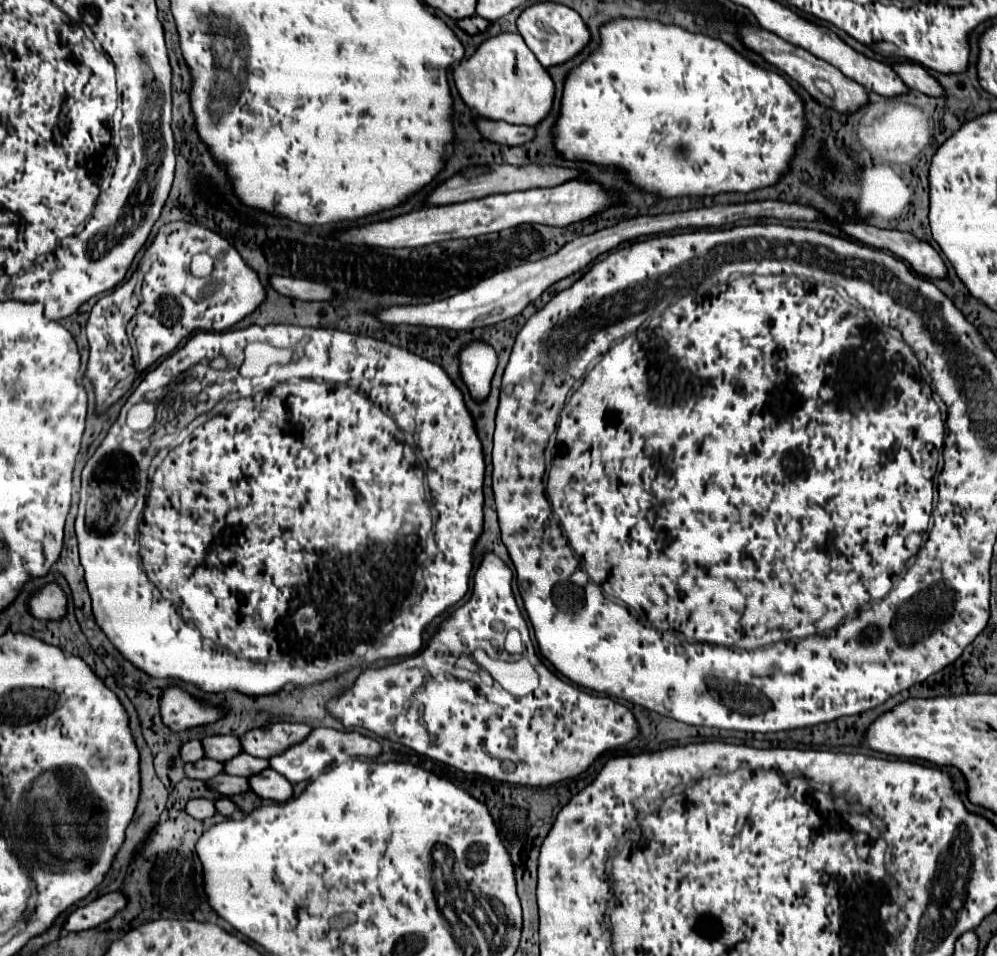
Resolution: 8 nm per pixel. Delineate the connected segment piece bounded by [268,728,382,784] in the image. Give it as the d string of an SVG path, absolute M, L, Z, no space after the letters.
M314 728L312 734L308 734L308 738L304 742L298 742L296 746L284 750L284 754L272 756L270 768L274 768L278 774L282 774L284 778L288 778L288 782L296 784L302 780L312 780L316 778L324 768L328 768L334 762L340 762L342 758L350 758L350 756L376 756L380 754L380 744L370 738L364 736L360 732L342 732L342 730L334 730L334 728Z

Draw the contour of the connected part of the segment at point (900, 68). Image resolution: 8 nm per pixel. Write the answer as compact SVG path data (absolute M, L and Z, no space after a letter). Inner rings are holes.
M898 62L898 64L892 64L892 70L912 90L920 90L920 92L924 92L928 96L942 96L944 94L942 86L920 64L914 64L914 62Z

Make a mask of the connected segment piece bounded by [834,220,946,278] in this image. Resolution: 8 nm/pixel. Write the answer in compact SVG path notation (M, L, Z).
M834 222L842 232L856 238L862 244L868 244L872 248L888 250L896 254L898 258L912 264L912 268L928 278L944 278L946 266L940 258L940 254L928 244L918 238L914 238L908 232L896 232L896 230L882 230L864 222Z

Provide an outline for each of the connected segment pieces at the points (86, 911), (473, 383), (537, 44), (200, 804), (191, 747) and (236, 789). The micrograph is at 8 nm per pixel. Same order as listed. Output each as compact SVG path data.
M118 892L104 894L96 900L92 900L90 904L72 910L68 914L68 920L62 926L62 932L80 932L80 930L96 928L102 922L108 922L124 906L126 906L126 900Z
M472 342L460 352L460 370L472 398L484 400L496 370L496 352L484 342Z
M556 2L532 4L530 8L522 10L522 14L516 20L516 26L518 26L520 36L524 38L524 42L528 44L528 48L534 52L534 56L540 60L540 64L544 68L570 60L590 40L590 32L586 28L586 24L582 22L580 14L574 12L572 8L568 8L564 4L556 4Z
M192 798L188 800L188 806L186 806L188 814L192 818L198 818L198 820L204 820L204 818L210 818L216 814L214 806L212 806L212 800L204 800L204 798Z
M190 740L186 744L180 746L180 756L184 758L184 762L196 762L200 758L204 758L204 752L202 752L202 744L198 740Z
M216 774L210 782L206 782L206 786L216 788L216 792L222 794L222 796L234 796L234 794L240 794L240 792L250 790L248 778L228 776L228 774Z

